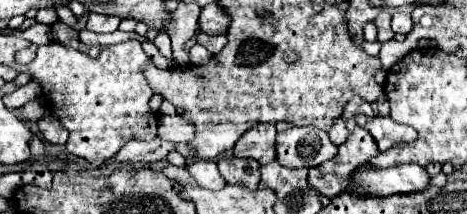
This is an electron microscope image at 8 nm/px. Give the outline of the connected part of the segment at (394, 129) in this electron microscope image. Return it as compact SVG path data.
M357 115L355 121L357 121L357 125L361 125L363 129L367 129L373 135L381 153L391 149L397 143L413 143L417 139L417 131L413 127L393 123L391 117Z

